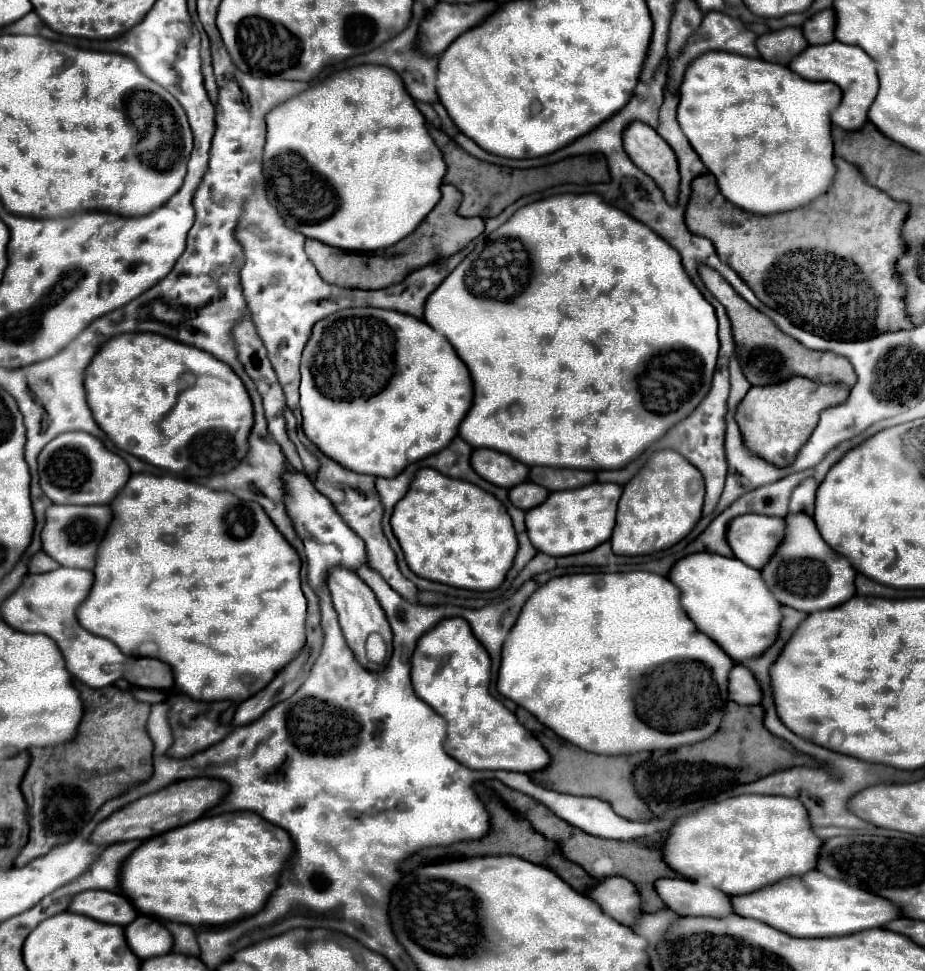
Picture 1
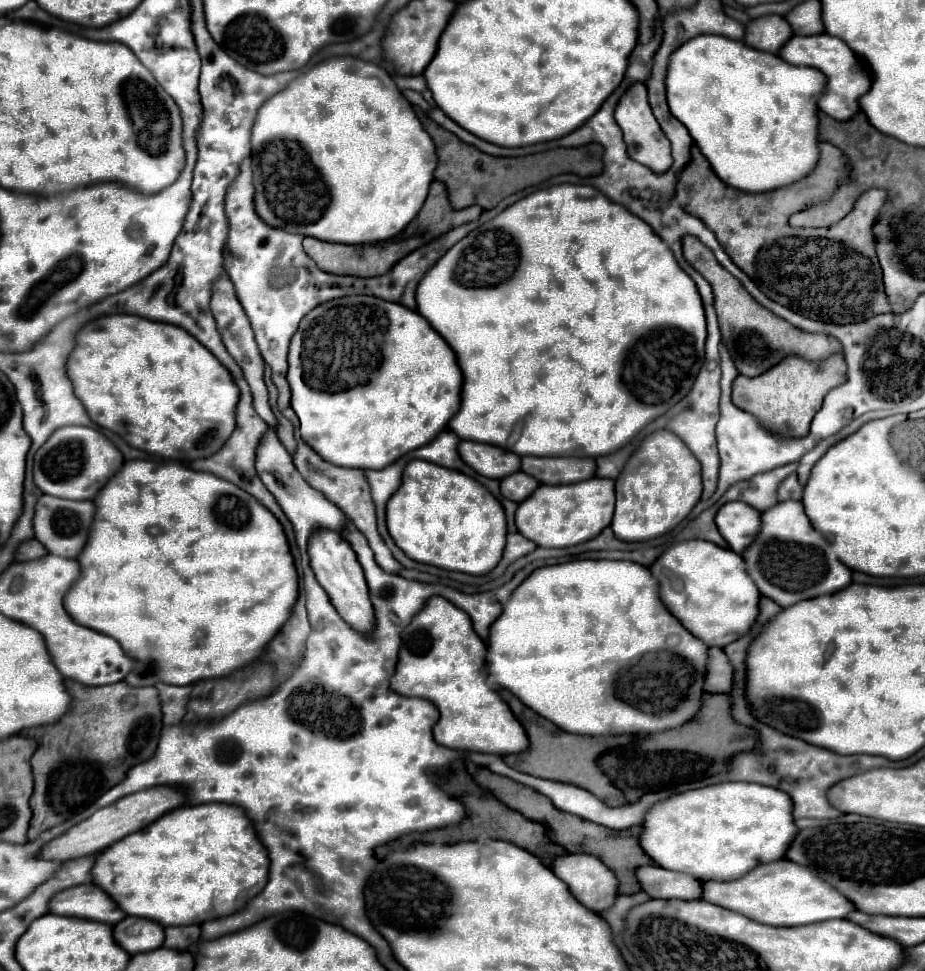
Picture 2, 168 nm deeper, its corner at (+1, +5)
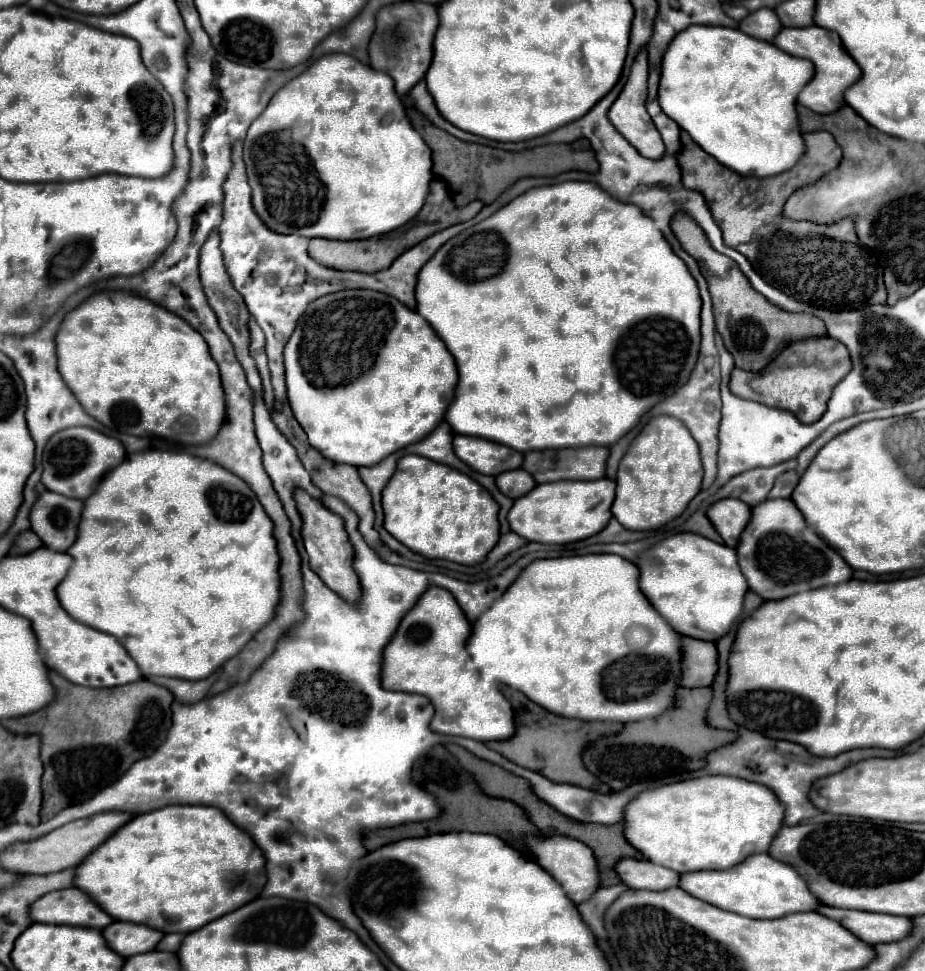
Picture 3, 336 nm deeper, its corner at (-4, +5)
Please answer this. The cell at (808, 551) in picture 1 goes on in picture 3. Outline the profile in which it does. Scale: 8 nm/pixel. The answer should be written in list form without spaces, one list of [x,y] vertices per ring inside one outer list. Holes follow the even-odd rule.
[[[783,498],[765,500],[753,508],[751,524],[739,540],[737,556],[749,588],[765,600],[783,600],[799,592],[835,586],[853,578],[853,568],[813,532],[795,502]]]

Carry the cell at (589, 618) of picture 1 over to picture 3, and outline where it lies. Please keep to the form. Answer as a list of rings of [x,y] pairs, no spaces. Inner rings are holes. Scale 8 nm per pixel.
[[[617,554],[563,556],[563,558],[535,560],[533,564],[529,564],[521,572],[521,576],[505,590],[505,594],[487,612],[483,612],[483,616],[473,624],[473,632],[467,640],[469,660],[465,666],[477,670],[483,684],[497,684],[499,690],[504,685],[511,686],[511,688],[523,692],[535,704],[543,706],[545,710],[549,710],[557,716],[585,720],[585,722],[621,722],[621,724],[627,724],[627,722],[637,722],[637,720],[645,720],[645,718],[657,718],[675,704],[675,694],[677,694],[677,688],[681,688],[681,676],[683,676],[683,670],[681,670],[683,668],[683,648],[681,646],[683,646],[681,634],[675,632],[671,628],[671,624],[667,624],[667,620],[663,620],[663,616],[659,616],[659,612],[643,596],[643,592],[639,588],[639,568],[633,562],[629,562]],[[633,628],[645,630],[649,634],[649,640],[647,642],[633,642],[631,640],[633,636],[629,636],[629,632]],[[635,652],[637,652],[637,658],[627,658]],[[633,678],[635,678],[635,682],[633,682]],[[633,684],[637,684],[637,692],[627,690],[627,688],[633,688]]]

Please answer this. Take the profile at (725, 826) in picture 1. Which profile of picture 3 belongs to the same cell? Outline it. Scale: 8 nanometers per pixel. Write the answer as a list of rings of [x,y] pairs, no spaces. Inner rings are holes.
[[[703,776],[693,780],[683,780],[679,784],[667,784],[655,788],[655,792],[641,792],[635,804],[627,808],[625,838],[633,848],[637,848],[645,858],[679,874],[697,870],[729,870],[741,864],[747,856],[769,852],[771,840],[783,828],[783,804],[763,784],[733,776]]]

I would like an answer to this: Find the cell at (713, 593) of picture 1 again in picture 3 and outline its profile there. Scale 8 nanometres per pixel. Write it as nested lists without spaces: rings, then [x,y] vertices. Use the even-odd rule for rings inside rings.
[[[681,532],[665,538],[639,556],[639,586],[653,608],[683,636],[717,642],[743,610],[747,580],[739,572],[737,552],[705,536]]]

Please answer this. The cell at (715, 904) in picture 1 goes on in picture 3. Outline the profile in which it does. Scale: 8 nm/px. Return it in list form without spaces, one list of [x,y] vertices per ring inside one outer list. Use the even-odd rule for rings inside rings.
[[[621,860],[615,866],[617,874],[621,876],[623,884],[631,886],[633,890],[669,890],[679,886],[679,872],[653,864],[649,860]]]

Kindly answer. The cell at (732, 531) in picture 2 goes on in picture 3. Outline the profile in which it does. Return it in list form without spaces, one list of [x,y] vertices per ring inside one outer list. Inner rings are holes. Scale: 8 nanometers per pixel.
[[[725,498],[709,506],[707,516],[713,522],[715,530],[721,534],[721,538],[725,540],[725,544],[735,548],[751,520],[751,506],[737,498]]]

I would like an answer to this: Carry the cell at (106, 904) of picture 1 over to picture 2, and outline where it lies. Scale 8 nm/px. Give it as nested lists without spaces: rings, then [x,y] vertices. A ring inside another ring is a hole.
[[[94,884],[74,886],[54,894],[48,904],[48,912],[58,916],[98,920],[110,926],[124,918],[124,912],[114,904],[114,900]]]

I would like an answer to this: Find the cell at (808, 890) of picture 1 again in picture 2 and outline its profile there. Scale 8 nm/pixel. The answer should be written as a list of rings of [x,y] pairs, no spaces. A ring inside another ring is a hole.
[[[774,860],[770,864],[758,864],[746,876],[728,882],[704,880],[702,900],[718,904],[738,914],[746,914],[750,920],[770,926],[802,926],[832,918],[846,918],[854,910],[854,904],[846,900],[836,888],[820,880],[810,868],[802,868],[792,860]]]

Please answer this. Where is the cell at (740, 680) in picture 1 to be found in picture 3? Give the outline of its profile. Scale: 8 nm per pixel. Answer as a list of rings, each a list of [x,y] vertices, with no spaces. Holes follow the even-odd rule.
[[[683,638],[683,686],[711,686],[717,676],[717,648],[711,642]]]

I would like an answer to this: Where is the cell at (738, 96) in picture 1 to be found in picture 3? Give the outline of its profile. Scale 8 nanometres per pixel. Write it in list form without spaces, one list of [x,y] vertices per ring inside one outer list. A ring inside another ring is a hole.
[[[687,28],[675,36],[675,44],[663,56],[659,80],[659,104],[695,142],[719,164],[741,176],[771,178],[791,170],[805,154],[801,122],[797,114],[797,94],[811,82],[815,68],[809,60],[787,56],[775,44],[751,40],[733,28]]]

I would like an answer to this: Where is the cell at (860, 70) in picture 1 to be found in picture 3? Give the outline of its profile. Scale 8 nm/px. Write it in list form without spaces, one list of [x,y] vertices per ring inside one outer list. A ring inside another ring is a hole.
[[[819,26],[783,28],[783,32],[779,32],[779,36],[775,36],[773,44],[791,56],[811,60],[815,66],[815,78],[799,94],[799,104],[811,108],[817,114],[833,114],[841,106],[845,106],[845,90],[851,88],[861,78],[861,68],[847,54],[847,50],[841,44],[841,38],[835,32],[819,28]]]

